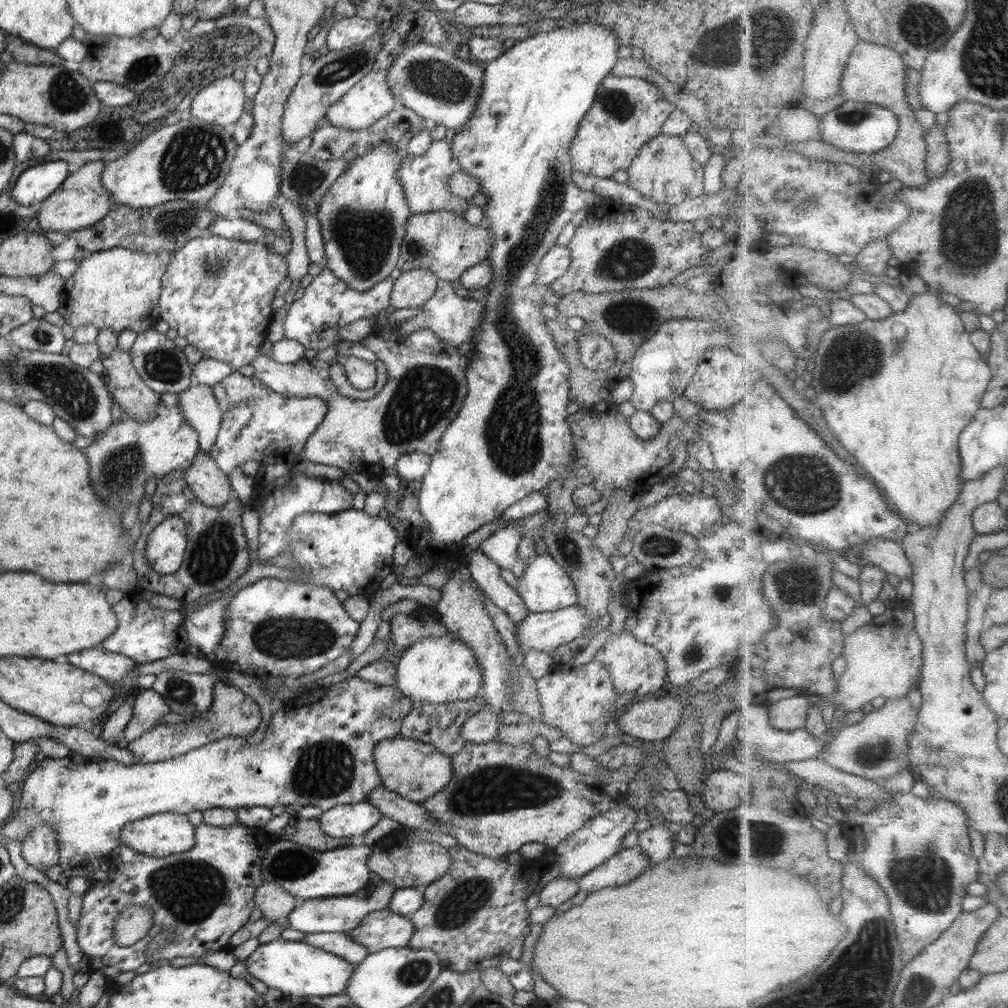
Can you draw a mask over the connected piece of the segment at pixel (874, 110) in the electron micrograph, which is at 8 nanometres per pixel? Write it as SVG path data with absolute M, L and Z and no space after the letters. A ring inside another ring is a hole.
M846 101L834 111L821 116L820 138L817 140L835 145L838 150L864 154L876 154L897 142L901 132L901 117L893 109L882 105L858 101Z

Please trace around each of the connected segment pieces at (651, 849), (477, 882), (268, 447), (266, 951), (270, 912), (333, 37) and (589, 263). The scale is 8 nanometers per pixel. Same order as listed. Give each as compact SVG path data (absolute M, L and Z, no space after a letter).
M667 822L664 826L662 823L653 823L651 828L639 832L639 841L637 845L649 858L648 860L650 860L651 865L656 865L666 861L667 858L673 854L676 833L677 827L674 824L670 824L670 822Z
M459 845L449 850L450 868L444 876L425 887L424 904L409 916L415 929L407 946L414 950L431 950L444 964L468 960L484 969L496 967L503 958L521 960L524 941L531 931L526 904L529 896L526 892L528 876L526 876L525 858L512 853L496 858L481 856Z
M234 371L214 385L212 390L222 409L222 420L216 442L207 453L227 475L248 460L256 460L265 466L284 462L288 454L295 454L301 459L308 437L327 413L325 400L282 396L267 388L255 376L248 377L240 371Z
M282 937L271 943L259 944L245 961L249 974L262 980L269 989L283 992L286 997L343 994L355 967L341 956L310 946L304 941L289 941Z
M264 881L254 895L255 906L260 907L262 917L270 922L285 921L299 900L284 890L280 884Z
M358 15L340 17L328 31L326 46L330 51L342 50L372 38L378 30L374 19L362 19Z
M604 200L602 204L594 204L588 210L586 220L576 227L575 235L567 246L572 258L570 266L548 288L560 297L576 291L600 294L626 289L657 289L668 285L681 272L703 265L709 259L711 253L702 245L701 239L702 233L696 232L693 222L664 221L646 209L630 204L616 204L616 201L610 206L610 200Z

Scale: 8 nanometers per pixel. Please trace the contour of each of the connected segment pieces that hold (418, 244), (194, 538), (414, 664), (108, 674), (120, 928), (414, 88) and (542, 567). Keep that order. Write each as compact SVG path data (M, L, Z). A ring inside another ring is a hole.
M427 211L408 217L406 235L400 245L396 265L402 272L412 269L431 270L439 280L454 283L469 268L486 260L494 246L494 232L488 226L470 225L463 216L450 211Z
M173 470L157 481L157 491L153 502L152 520L148 517L144 528L158 526L163 520L176 515L186 525L187 547L184 562L172 575L160 575L140 556L140 546L134 549L134 568L138 574L135 590L151 591L180 600L183 605L194 604L200 597L222 591L230 587L238 577L243 576L250 566L249 547L242 528L244 504L234 497L228 499L222 507L209 507L198 500L190 490L183 475L184 470Z
M445 630L436 639L423 639L411 645L398 659L395 687L412 701L433 704L468 700L480 694L482 669L470 646Z
M88 648L74 652L64 660L86 672L101 676L109 683L118 685L138 662L123 655L107 652L101 648Z
M129 904L119 914L113 926L115 941L120 946L130 946L144 938L152 926L153 912L143 904Z
M418 43L401 50L391 64L387 83L394 99L403 107L447 130L460 132L464 128L480 100L484 76L482 63L460 59L456 51L438 45Z
M548 554L529 559L516 588L530 612L558 611L578 602L578 589L570 576Z

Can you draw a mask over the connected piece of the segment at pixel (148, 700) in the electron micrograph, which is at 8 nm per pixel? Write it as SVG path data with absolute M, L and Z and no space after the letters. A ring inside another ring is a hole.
M137 689L133 697L133 716L123 730L123 738L128 742L136 740L141 734L160 725L160 719L170 713L164 697L152 689Z

